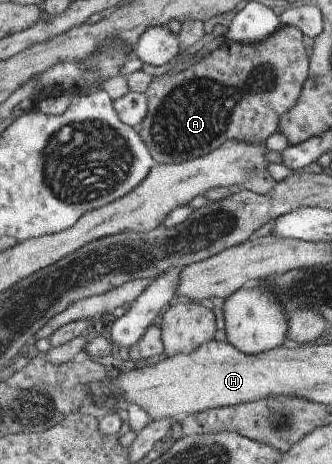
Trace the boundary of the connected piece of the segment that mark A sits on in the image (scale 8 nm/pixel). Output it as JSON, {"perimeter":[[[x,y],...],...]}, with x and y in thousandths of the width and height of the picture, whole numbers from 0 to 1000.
{"perimeter":[[[892,56],[849,58],[801,88],[741,97],[681,86],[620,125],[536,157],[476,164],[440,194],[449,241],[419,269],[422,291],[479,353],[542,351],[642,328],[678,304],[798,308],[843,276],[843,259],[907,211],[934,162],[934,123],[919,103],[919,71]]]}

